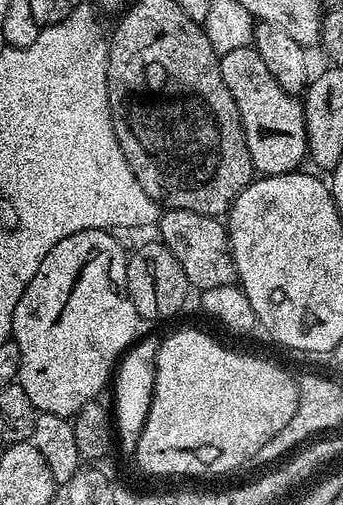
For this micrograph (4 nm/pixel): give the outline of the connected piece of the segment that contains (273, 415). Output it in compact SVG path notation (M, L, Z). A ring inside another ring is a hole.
M178 331L175 335L163 338L159 345L158 367L155 370L155 391L148 411L147 423L140 433L140 441L136 454L136 461L150 475L222 475L225 471L234 471L241 463L250 463L268 441L272 441L292 421L292 413L296 413L298 404L298 384L295 376L289 375L282 367L269 363L266 359L253 359L250 355L241 355L238 351L229 351L221 347L210 335L202 331Z

